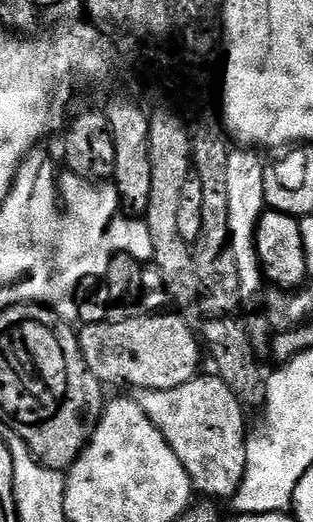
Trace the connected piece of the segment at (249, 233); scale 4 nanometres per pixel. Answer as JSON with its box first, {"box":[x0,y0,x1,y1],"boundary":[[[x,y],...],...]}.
{"box":[227,148,266,300],"boundary":[[[233,148],[230,149],[227,160],[227,196],[229,197],[229,223],[231,223],[231,236],[229,246],[235,252],[235,268],[239,268],[239,280],[241,281],[241,297],[249,300],[257,293],[262,293],[263,275],[261,273],[261,261],[257,255],[255,236],[257,235],[257,222],[265,213],[265,193],[263,192],[263,172],[266,163],[256,149]]]}

